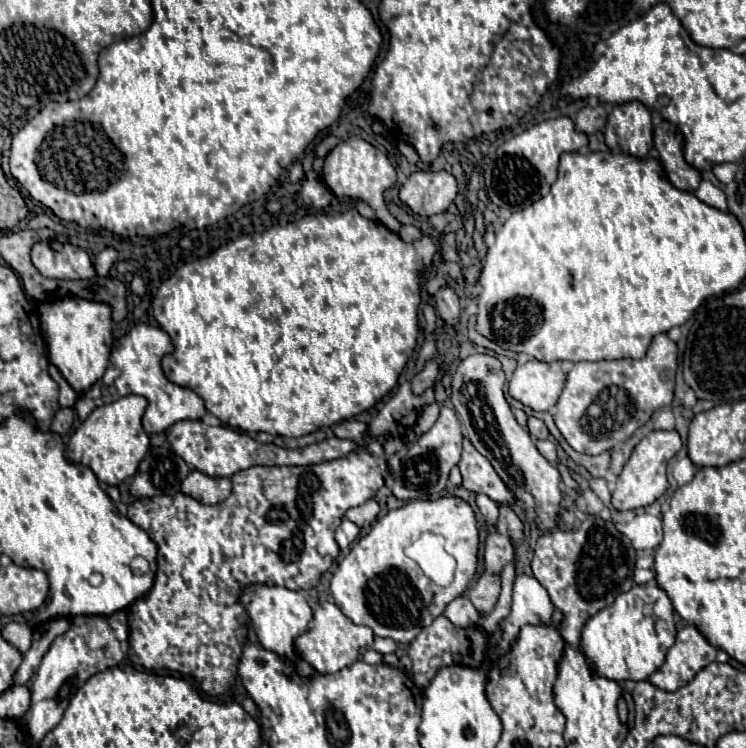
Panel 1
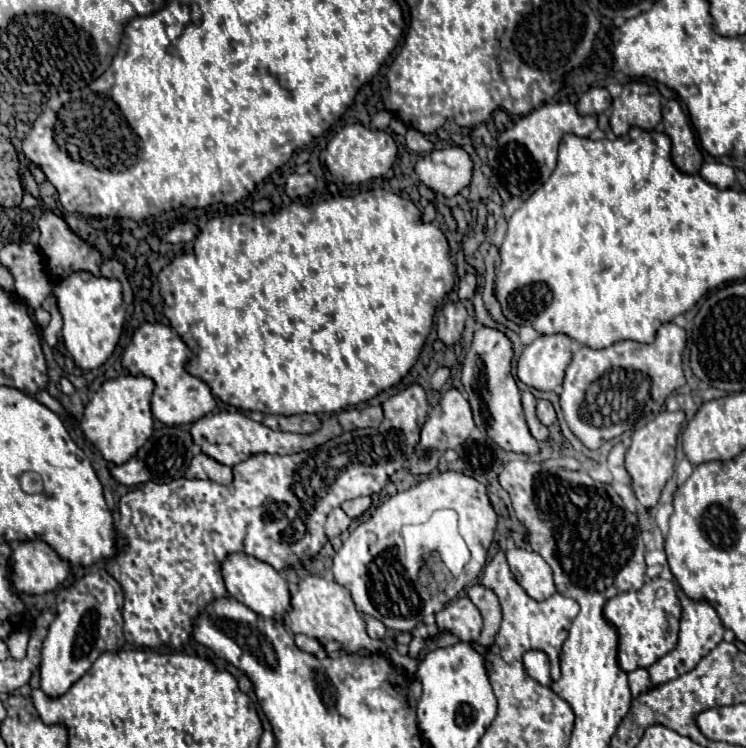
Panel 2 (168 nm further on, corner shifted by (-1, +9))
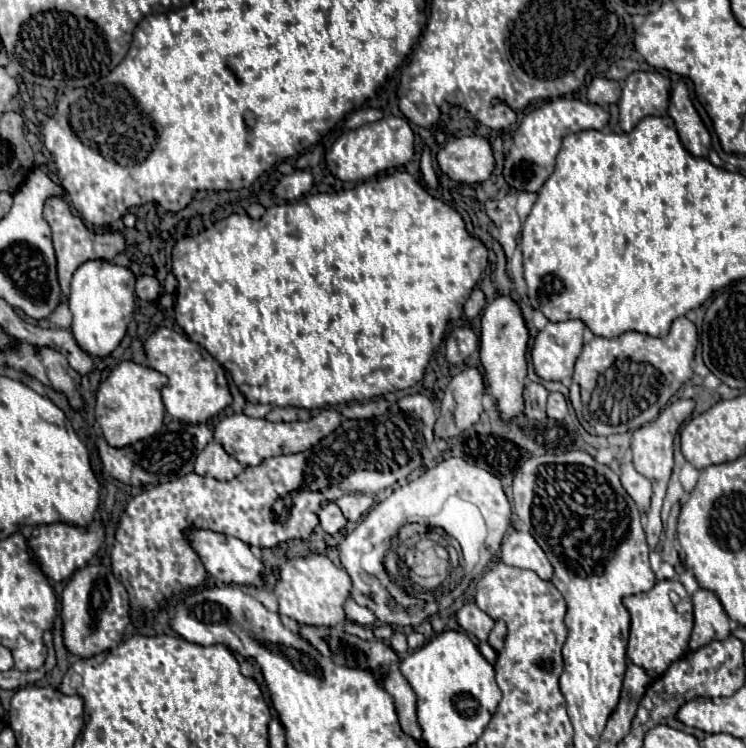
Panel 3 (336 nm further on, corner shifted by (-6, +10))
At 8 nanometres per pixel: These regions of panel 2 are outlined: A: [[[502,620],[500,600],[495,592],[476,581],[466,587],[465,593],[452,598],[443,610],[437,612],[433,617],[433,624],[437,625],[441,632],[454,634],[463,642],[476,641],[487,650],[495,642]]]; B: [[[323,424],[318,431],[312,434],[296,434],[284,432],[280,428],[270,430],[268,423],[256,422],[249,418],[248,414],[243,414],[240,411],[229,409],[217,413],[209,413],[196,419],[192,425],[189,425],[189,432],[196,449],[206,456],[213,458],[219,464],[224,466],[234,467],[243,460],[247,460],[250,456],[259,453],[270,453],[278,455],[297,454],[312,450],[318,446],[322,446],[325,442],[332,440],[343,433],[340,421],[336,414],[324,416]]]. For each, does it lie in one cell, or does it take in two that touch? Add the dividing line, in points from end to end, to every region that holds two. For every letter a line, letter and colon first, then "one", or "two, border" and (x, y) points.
A: two, border (465, 593), (477, 607), (482, 619), (482, 626), (476, 640)
B: one

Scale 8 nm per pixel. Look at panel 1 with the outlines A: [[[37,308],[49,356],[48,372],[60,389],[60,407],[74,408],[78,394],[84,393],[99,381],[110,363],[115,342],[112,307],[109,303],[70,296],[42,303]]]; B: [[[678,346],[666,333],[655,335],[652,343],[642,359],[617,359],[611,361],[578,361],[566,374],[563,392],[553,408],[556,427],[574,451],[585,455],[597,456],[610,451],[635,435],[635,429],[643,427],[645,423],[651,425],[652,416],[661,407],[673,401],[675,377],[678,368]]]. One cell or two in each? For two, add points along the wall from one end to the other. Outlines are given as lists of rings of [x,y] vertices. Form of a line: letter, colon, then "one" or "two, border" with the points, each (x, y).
A: two, border (50, 363), (58, 369), (77, 394)
B: one

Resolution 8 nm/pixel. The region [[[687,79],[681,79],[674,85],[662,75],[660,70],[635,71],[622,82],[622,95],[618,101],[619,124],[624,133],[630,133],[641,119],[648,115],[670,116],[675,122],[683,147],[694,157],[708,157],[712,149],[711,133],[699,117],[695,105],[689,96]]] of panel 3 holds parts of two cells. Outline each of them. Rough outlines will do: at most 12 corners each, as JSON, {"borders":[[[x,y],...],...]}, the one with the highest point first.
{"borders":[[[660,70],[626,77],[622,131],[648,115],[668,116],[672,85]],[[687,79],[671,86],[668,116],[683,147],[708,157],[711,133],[693,105]]]}

